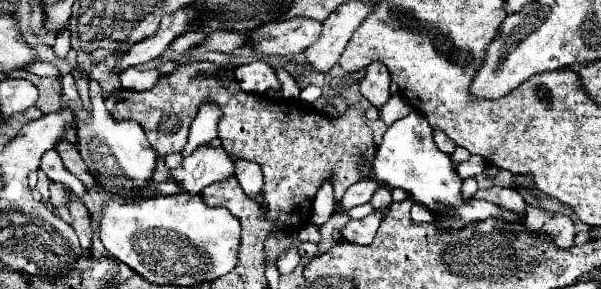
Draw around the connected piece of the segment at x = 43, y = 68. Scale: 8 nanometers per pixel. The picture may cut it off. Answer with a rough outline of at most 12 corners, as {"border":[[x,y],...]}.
{"border":[[34,61],[23,69],[42,77],[59,76],[54,65]]}

